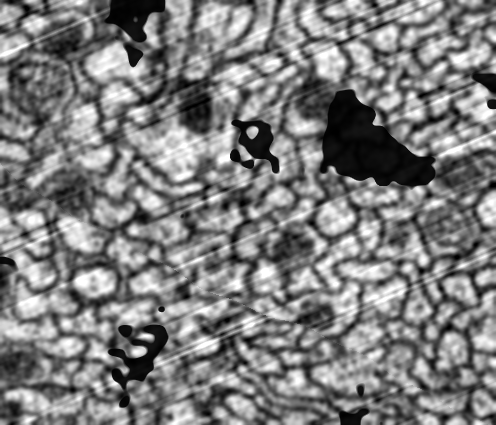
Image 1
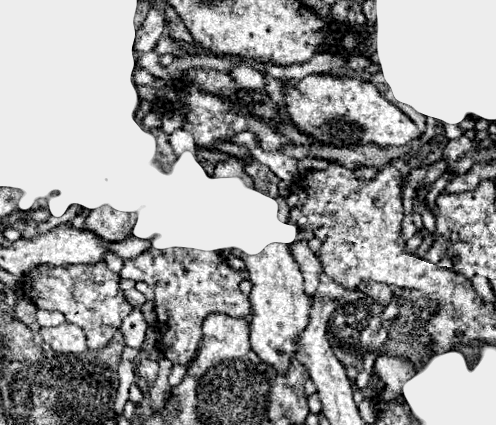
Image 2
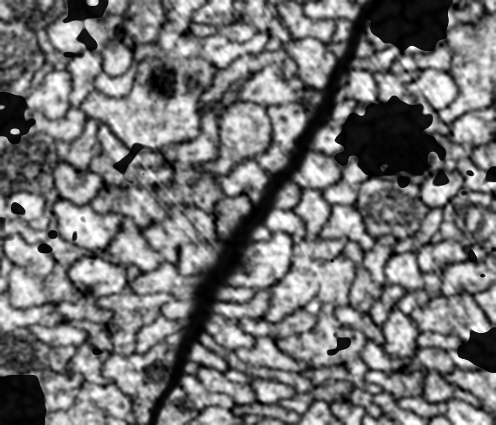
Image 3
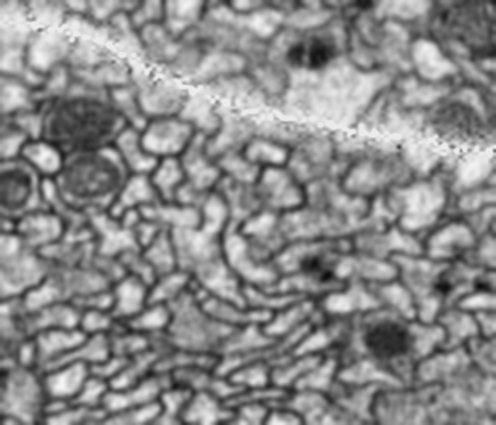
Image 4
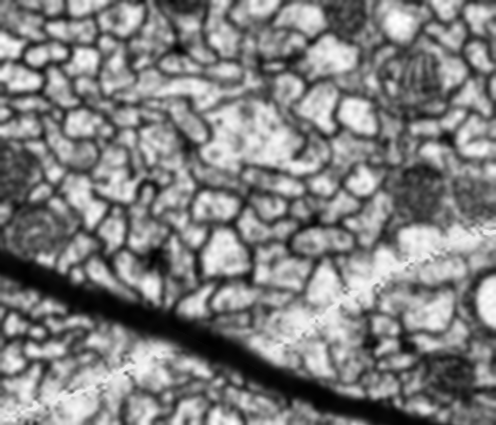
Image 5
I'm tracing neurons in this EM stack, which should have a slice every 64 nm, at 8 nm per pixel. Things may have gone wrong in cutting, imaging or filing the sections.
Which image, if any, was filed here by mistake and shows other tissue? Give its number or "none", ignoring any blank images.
2

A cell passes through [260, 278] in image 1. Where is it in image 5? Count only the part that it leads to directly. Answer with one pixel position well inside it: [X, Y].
[194, 306]

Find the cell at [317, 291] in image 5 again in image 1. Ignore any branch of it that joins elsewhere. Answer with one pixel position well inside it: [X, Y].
[120, 249]

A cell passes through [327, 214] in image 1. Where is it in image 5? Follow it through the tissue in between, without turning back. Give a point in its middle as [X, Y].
[143, 236]

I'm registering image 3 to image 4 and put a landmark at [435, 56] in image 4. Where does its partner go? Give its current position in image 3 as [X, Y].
[50, 89]

